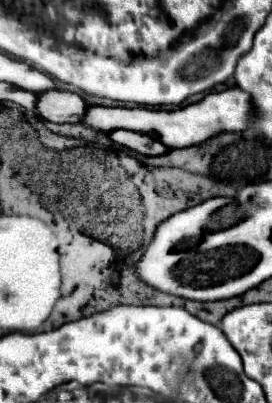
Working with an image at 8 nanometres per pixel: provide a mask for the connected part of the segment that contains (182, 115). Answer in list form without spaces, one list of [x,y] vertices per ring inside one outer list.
[[[232,87],[226,91],[210,93],[202,101],[176,109],[176,111],[156,111],[156,109],[146,109],[146,107],[132,107],[132,109],[128,107],[88,107],[80,123],[88,129],[104,131],[104,133],[110,133],[114,129],[128,129],[128,131],[136,131],[142,135],[146,133],[148,137],[156,137],[168,149],[176,149],[176,147],[198,145],[200,141],[206,141],[208,137],[220,131],[242,131],[248,127],[250,119],[252,119],[252,105],[248,105],[248,93]]]

